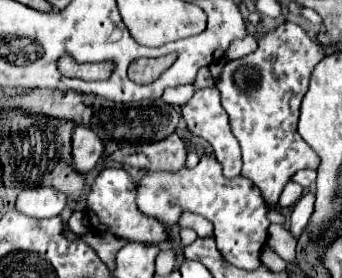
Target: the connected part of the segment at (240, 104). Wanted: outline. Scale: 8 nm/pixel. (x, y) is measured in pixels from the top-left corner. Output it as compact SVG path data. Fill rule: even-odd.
M281 23L259 41L255 53L229 61L217 81L221 103L229 115L231 133L241 145L241 175L261 189L261 195L269 205L277 203L283 187L299 169L319 167L319 155L297 133L297 121L311 71L323 57L323 47L299 25Z

